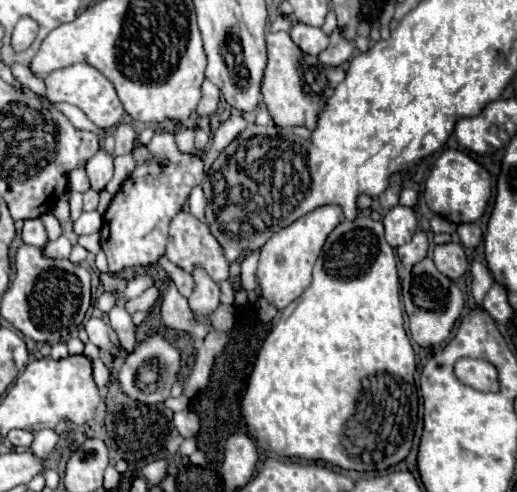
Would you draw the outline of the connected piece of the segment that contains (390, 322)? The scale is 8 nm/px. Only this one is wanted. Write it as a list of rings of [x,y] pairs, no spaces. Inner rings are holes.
[[[358,216],[354,222],[344,220],[342,224],[338,224],[338,228],[334,228],[332,234],[328,236],[328,240],[326,240],[316,264],[314,264],[312,284],[298,296],[296,302],[298,304],[294,306],[290,316],[286,316],[286,320],[284,320],[284,312],[282,312],[282,318],[272,328],[272,332],[268,334],[268,338],[264,340],[264,344],[258,352],[258,360],[254,364],[254,370],[252,370],[250,380],[248,380],[246,394],[242,398],[242,416],[248,424],[248,428],[252,428],[260,438],[266,440],[266,444],[278,456],[284,456],[284,458],[302,458],[302,460],[314,460],[314,462],[320,460],[320,462],[328,462],[328,464],[334,464],[338,468],[356,470],[356,472],[384,472],[384,470],[400,464],[410,454],[410,448],[412,448],[412,442],[414,442],[416,420],[418,420],[418,392],[416,392],[416,384],[414,384],[416,358],[414,358],[412,344],[408,342],[408,336],[404,329],[396,254],[394,254],[394,248],[390,244],[386,244],[386,240],[384,240],[382,222],[374,222],[372,218]]]

